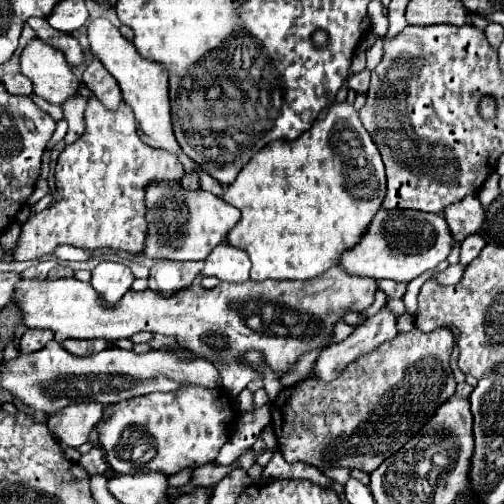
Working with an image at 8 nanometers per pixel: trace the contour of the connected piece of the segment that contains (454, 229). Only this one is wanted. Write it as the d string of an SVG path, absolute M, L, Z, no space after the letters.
M467 195L463 201L449 205L443 217L447 219L453 239L463 241L465 237L481 231L483 221L485 221L485 207L481 205L477 195Z

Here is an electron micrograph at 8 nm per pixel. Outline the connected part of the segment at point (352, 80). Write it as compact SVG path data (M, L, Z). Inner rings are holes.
M361 71L357 75L351 75L347 79L347 89L349 91L355 91L355 93L367 93L367 87L369 87L369 71Z

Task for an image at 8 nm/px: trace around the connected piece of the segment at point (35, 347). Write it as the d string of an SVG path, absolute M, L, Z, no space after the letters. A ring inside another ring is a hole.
M27 329L25 335L19 341L19 353L35 353L43 349L51 341L51 333L41 331L41 329Z

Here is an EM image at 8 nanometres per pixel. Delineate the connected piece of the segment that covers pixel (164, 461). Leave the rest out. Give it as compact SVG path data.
M183 385L177 391L155 391L107 405L97 431L105 461L115 473L155 471L173 475L187 467L201 467L215 461L219 449L229 439L235 415L235 407L221 389Z

